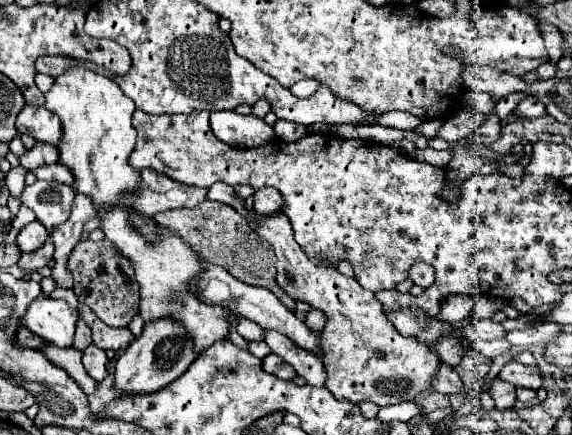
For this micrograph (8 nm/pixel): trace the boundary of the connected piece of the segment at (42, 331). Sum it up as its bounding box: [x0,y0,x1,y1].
[21,297,77,347]

